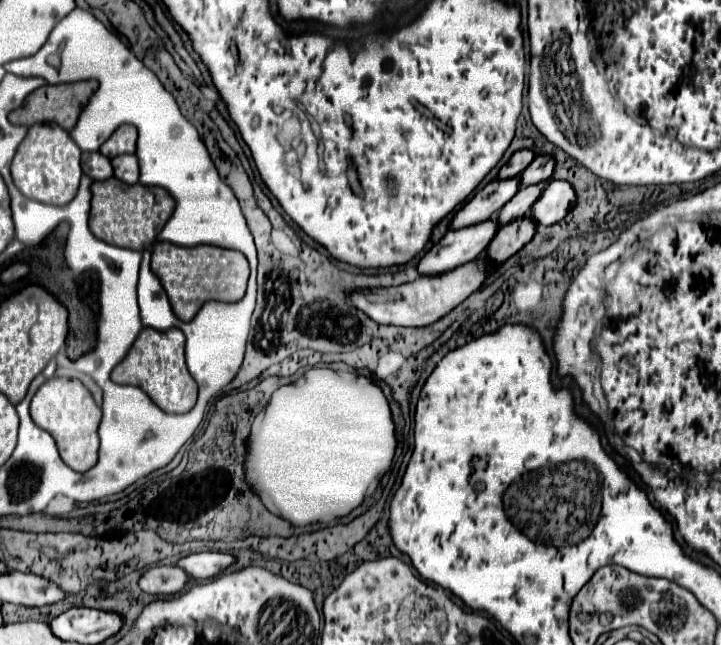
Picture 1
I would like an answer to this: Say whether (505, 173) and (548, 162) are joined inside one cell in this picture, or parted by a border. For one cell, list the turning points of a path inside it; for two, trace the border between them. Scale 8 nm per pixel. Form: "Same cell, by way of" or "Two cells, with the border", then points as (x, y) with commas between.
Two cells, with the border (520, 176), (524, 172), (524, 169), (526, 169), (526, 167), (528, 167), (528, 165), (530, 165), (530, 163), (532, 163), (532, 161), (537, 156)

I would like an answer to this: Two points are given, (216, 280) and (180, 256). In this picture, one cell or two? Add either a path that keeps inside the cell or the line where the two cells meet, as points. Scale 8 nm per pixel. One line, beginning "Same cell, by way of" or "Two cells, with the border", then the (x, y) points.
Same cell, by way of (201, 267)

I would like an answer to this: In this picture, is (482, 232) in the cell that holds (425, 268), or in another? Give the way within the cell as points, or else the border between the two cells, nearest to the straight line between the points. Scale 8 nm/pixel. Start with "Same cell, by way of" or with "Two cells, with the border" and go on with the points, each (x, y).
Same cell, by way of (432, 264)

